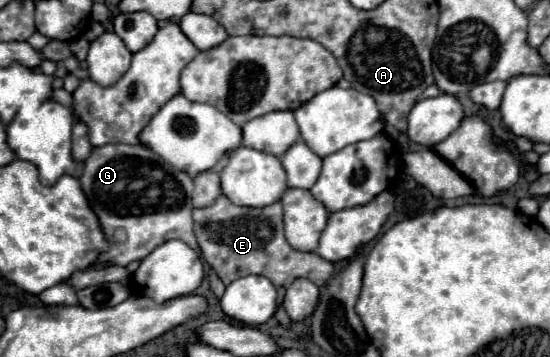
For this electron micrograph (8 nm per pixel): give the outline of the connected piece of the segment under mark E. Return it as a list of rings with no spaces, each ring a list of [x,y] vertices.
[[[222,195],[214,205],[194,209],[194,233],[202,257],[216,271],[224,285],[230,285],[246,275],[264,275],[276,287],[288,287],[298,277],[306,277],[322,287],[334,273],[334,263],[322,259],[318,253],[296,251],[284,239],[282,203],[272,203],[264,209],[252,209],[238,207]]]

